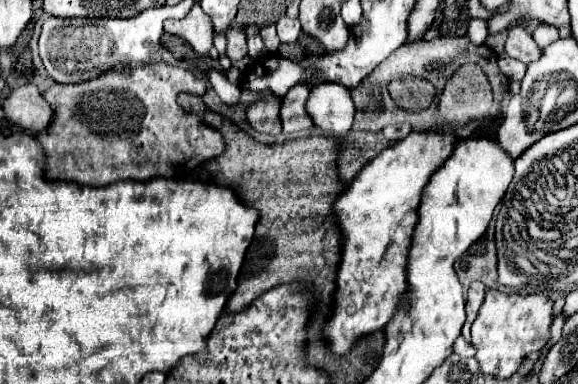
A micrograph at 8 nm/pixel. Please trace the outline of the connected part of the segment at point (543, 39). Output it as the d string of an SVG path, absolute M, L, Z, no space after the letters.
M541 24L535 32L533 32L533 40L537 42L539 48L545 48L547 44L555 42L559 38L559 32L555 26L547 26L547 24Z

